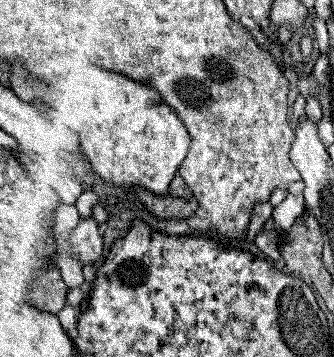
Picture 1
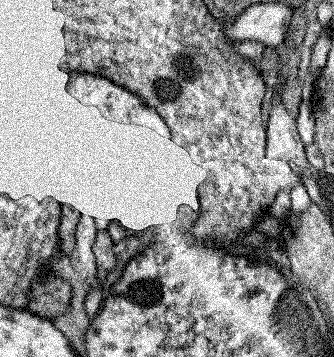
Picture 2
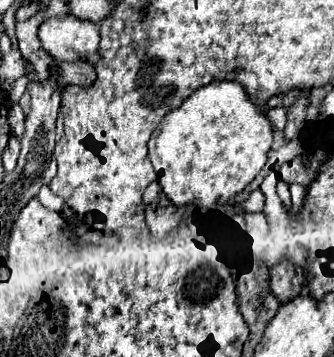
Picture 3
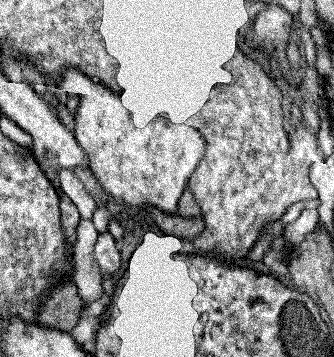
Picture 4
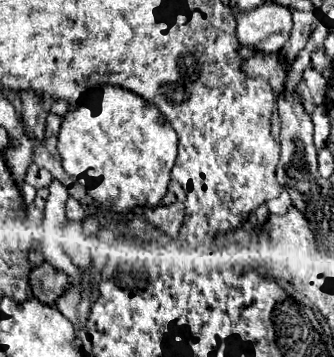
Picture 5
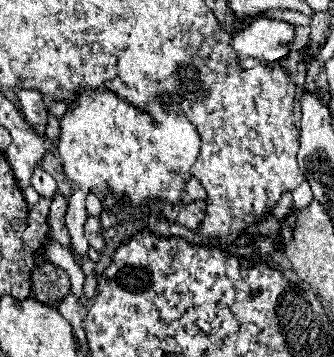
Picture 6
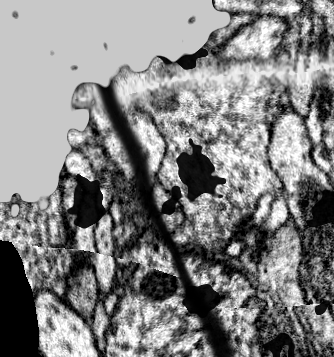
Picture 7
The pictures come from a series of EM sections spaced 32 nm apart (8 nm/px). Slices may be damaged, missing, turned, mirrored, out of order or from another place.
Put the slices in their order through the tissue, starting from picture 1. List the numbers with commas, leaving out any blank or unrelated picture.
1, 4, 7, 2, 6, 5, 3

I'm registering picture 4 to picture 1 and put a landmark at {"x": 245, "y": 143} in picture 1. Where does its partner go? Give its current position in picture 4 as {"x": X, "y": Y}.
{"x": 265, "y": 158}

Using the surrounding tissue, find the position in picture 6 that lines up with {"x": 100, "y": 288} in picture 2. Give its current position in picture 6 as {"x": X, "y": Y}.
{"x": 94, "y": 273}

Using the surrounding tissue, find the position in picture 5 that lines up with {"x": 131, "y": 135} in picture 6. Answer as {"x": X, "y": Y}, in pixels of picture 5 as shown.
{"x": 135, "y": 126}

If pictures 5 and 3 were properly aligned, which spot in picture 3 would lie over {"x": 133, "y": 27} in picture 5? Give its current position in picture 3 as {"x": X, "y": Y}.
{"x": 201, "y": 27}

